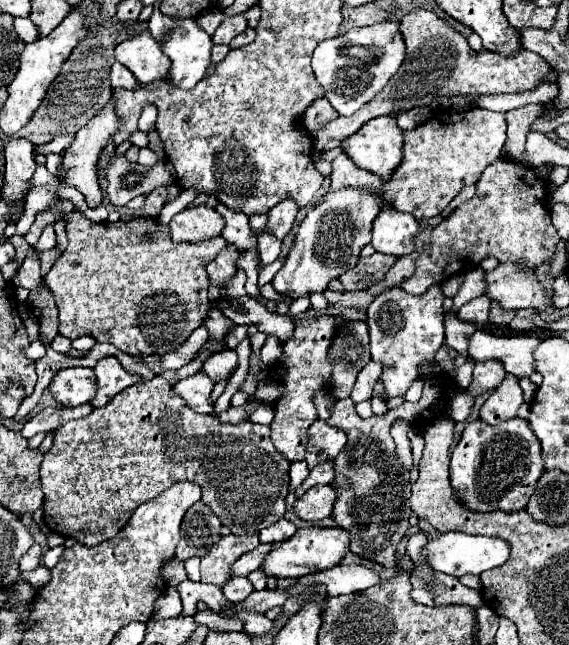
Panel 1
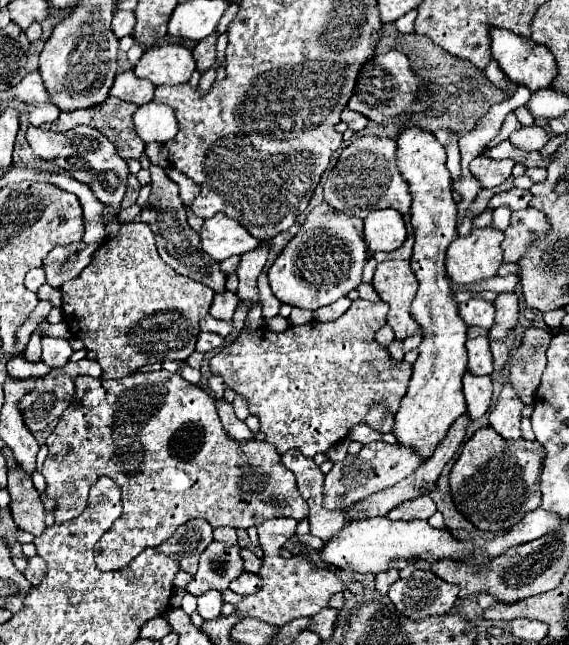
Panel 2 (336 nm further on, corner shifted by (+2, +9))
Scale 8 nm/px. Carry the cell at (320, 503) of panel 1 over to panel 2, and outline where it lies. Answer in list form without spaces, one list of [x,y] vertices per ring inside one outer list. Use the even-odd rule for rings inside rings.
[[[383,441],[363,445],[363,449],[357,455],[347,455],[343,461],[335,463],[333,469],[325,475],[325,509],[347,509],[355,505],[359,499],[365,499],[377,491],[383,491],[403,481],[413,471],[417,471],[419,465],[423,465],[421,457],[409,447],[389,445]]]

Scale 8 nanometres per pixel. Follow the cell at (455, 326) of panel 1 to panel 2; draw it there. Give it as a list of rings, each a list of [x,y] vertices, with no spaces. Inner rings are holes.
[[[465,373],[463,377],[463,393],[467,401],[467,411],[471,419],[479,419],[489,411],[491,397],[493,397],[493,383],[491,377],[477,377]]]

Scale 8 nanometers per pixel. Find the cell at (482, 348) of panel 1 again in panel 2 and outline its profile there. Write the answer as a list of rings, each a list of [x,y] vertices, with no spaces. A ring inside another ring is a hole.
[[[487,337],[467,339],[465,347],[469,353],[467,369],[473,375],[491,375],[493,373],[493,357],[491,357],[491,349],[489,349],[489,339]]]

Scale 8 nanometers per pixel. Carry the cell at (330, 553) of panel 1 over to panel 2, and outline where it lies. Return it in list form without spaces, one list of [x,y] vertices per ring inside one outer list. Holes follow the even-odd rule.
[[[373,517],[347,523],[337,537],[325,543],[321,559],[353,573],[381,573],[389,569],[403,569],[413,561],[437,561],[457,559],[467,561],[473,553],[473,543],[457,541],[447,529],[433,529],[427,521],[391,521],[387,517]]]

